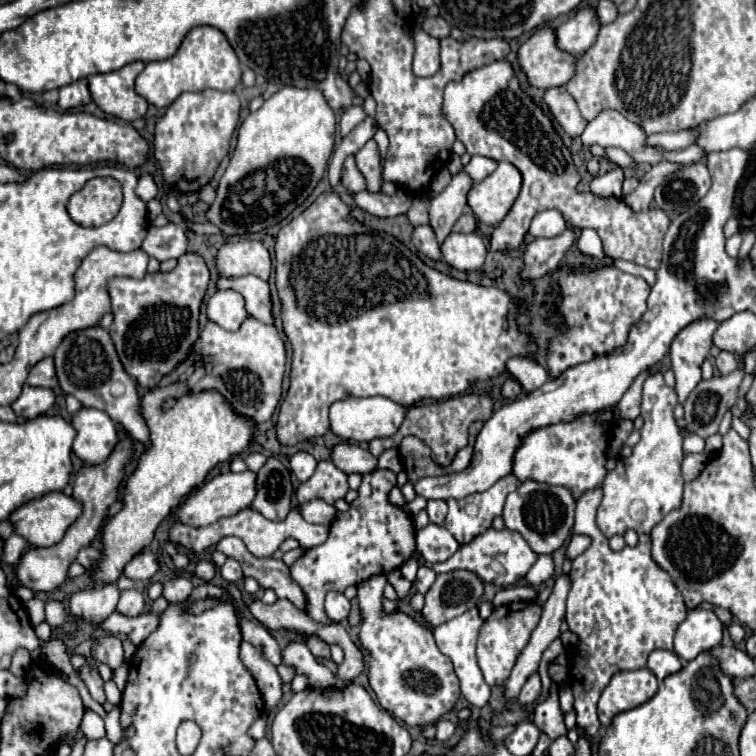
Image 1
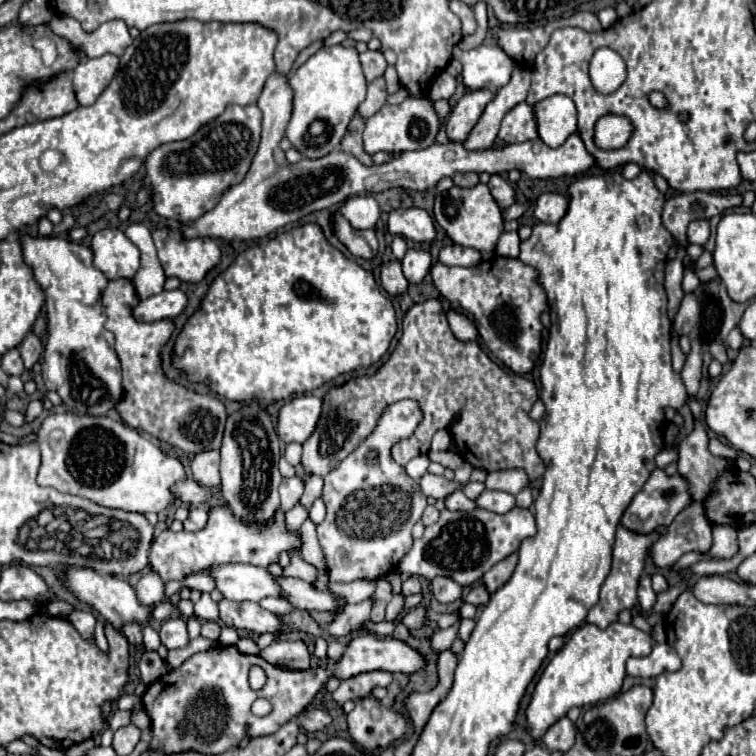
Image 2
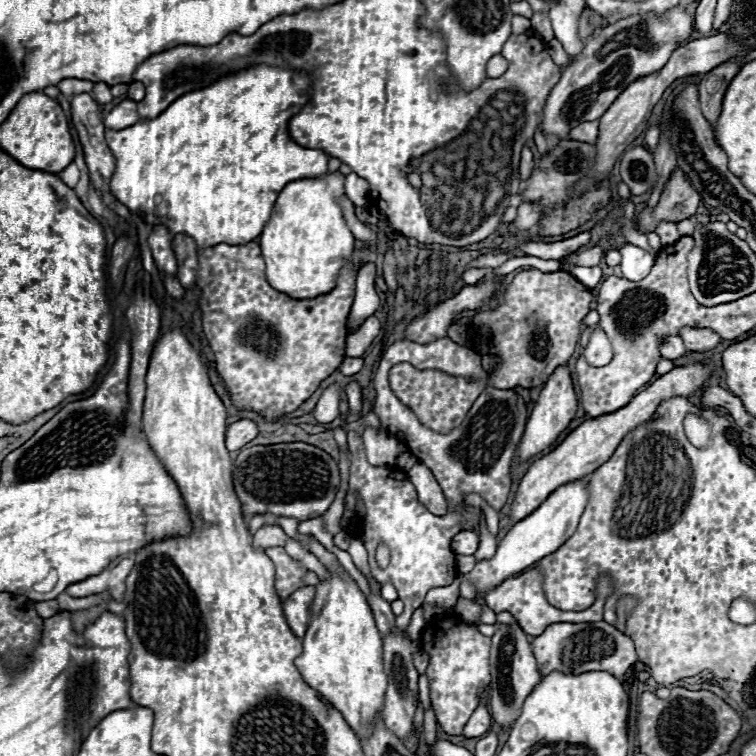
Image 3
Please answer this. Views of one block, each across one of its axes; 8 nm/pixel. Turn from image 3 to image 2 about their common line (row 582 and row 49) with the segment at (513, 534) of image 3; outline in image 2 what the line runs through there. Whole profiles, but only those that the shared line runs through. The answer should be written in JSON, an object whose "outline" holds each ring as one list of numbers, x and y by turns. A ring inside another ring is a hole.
{"outline":[[478,46,462,54,462,82,470,90,498,90,508,84,514,60,498,46]]}

